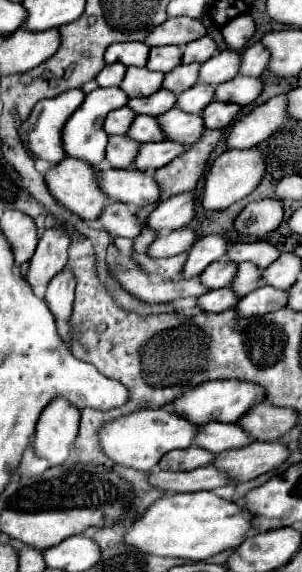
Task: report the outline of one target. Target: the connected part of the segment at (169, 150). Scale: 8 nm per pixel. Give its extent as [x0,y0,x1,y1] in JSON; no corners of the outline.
[135,141,187,171]

